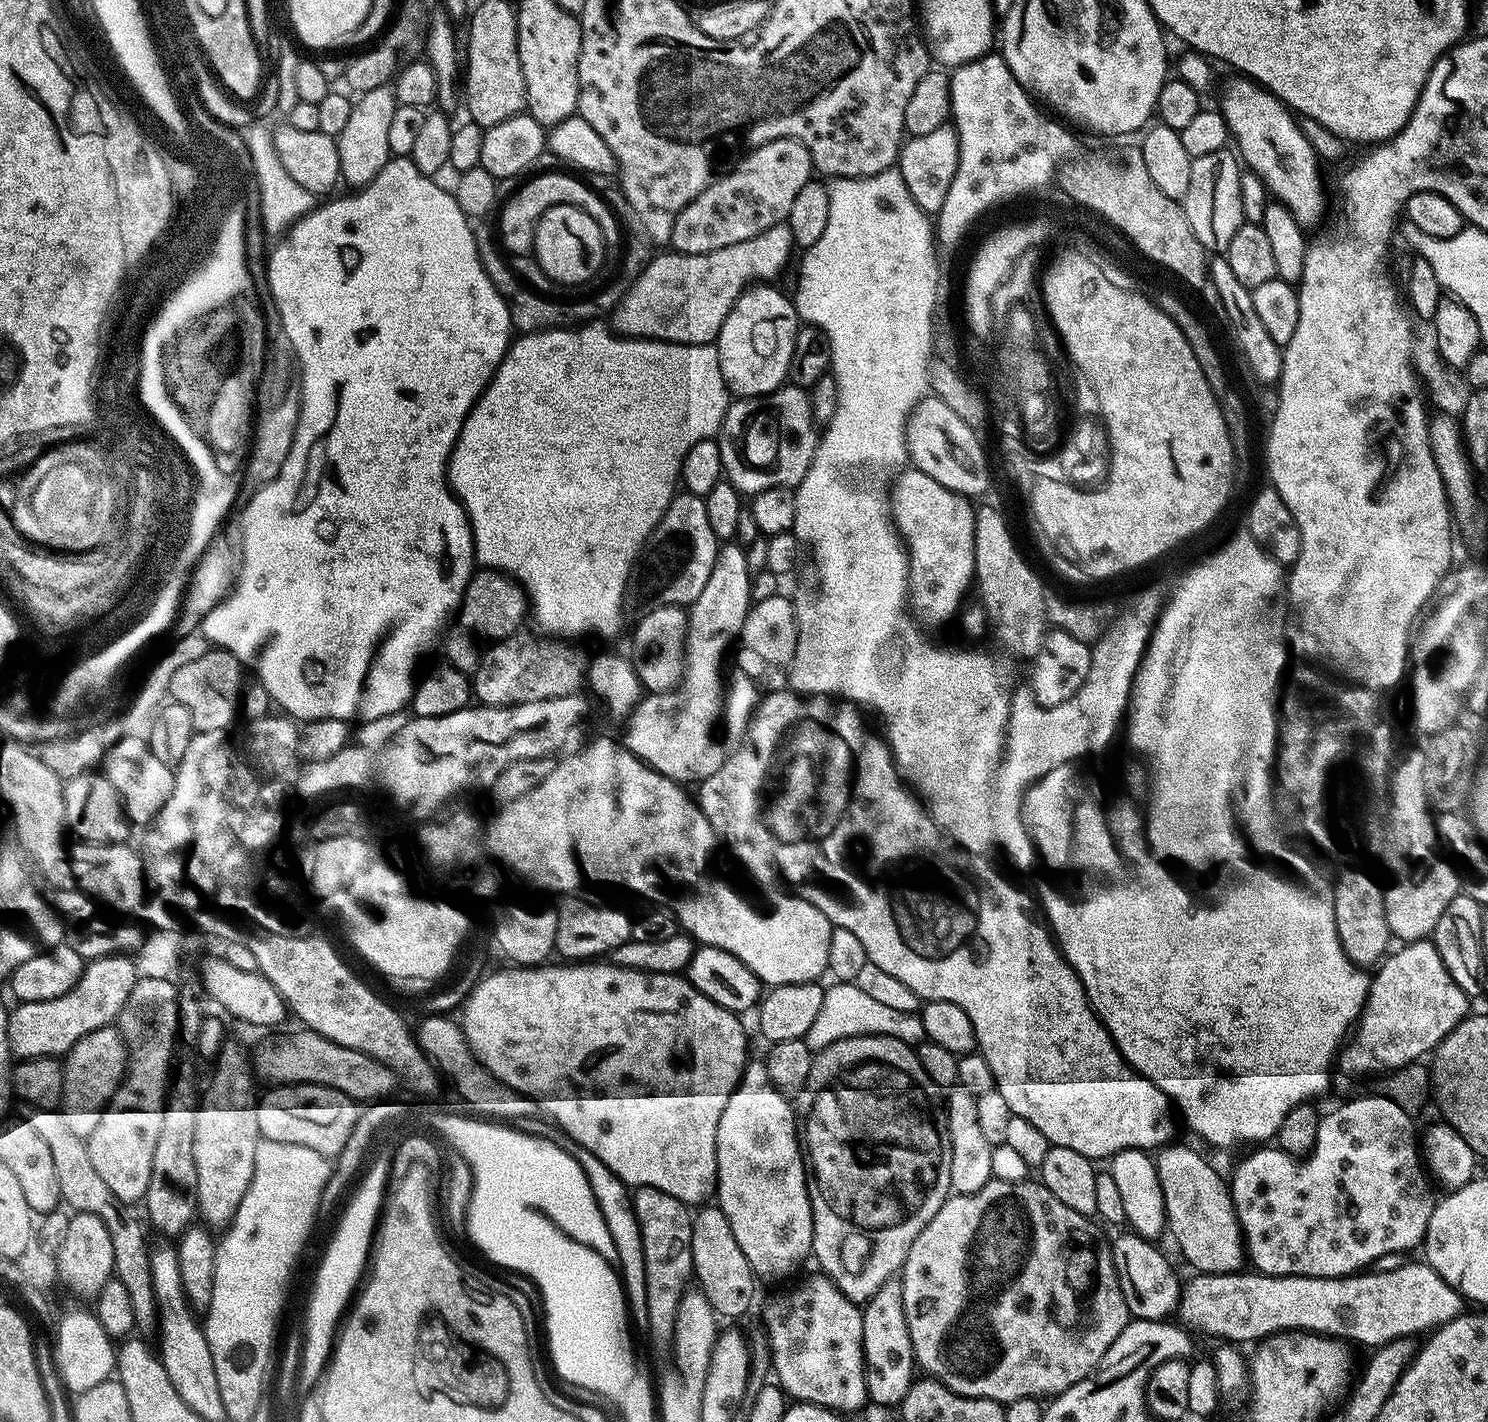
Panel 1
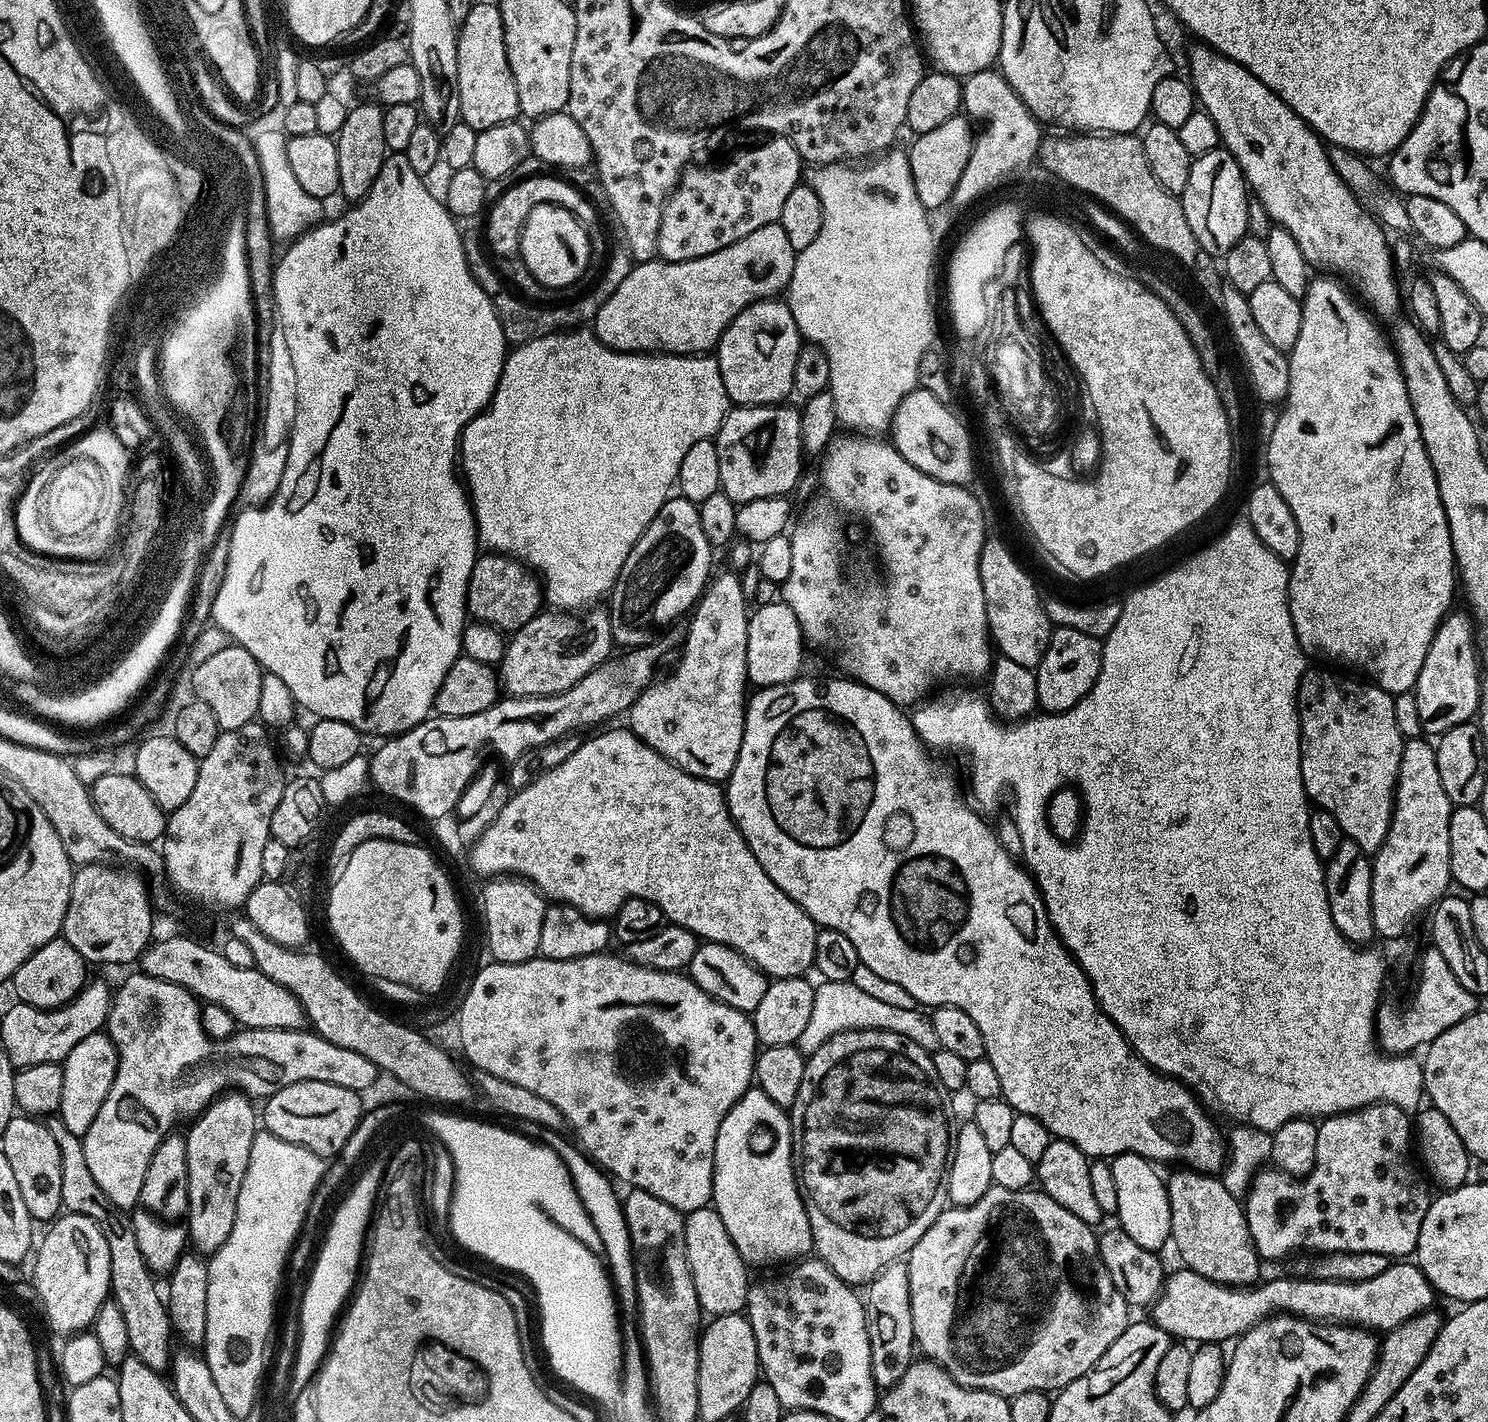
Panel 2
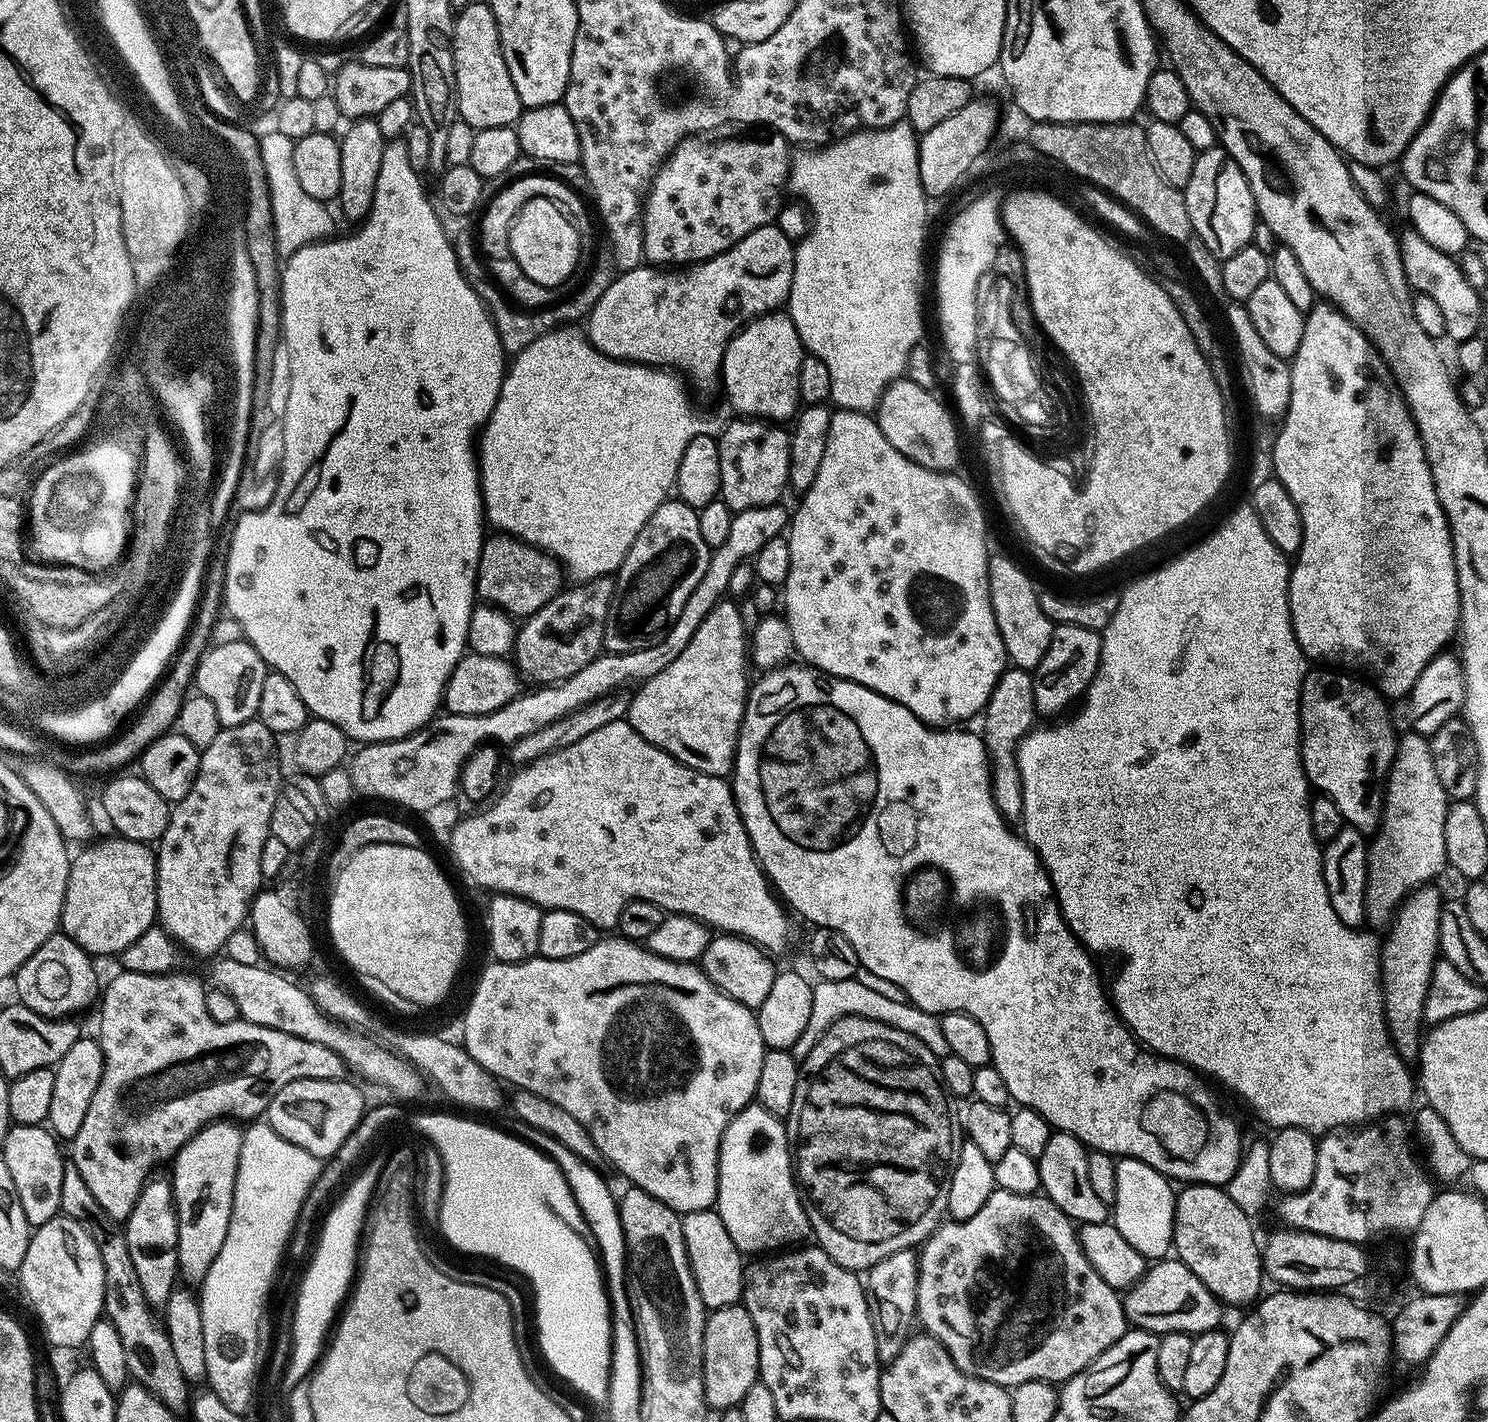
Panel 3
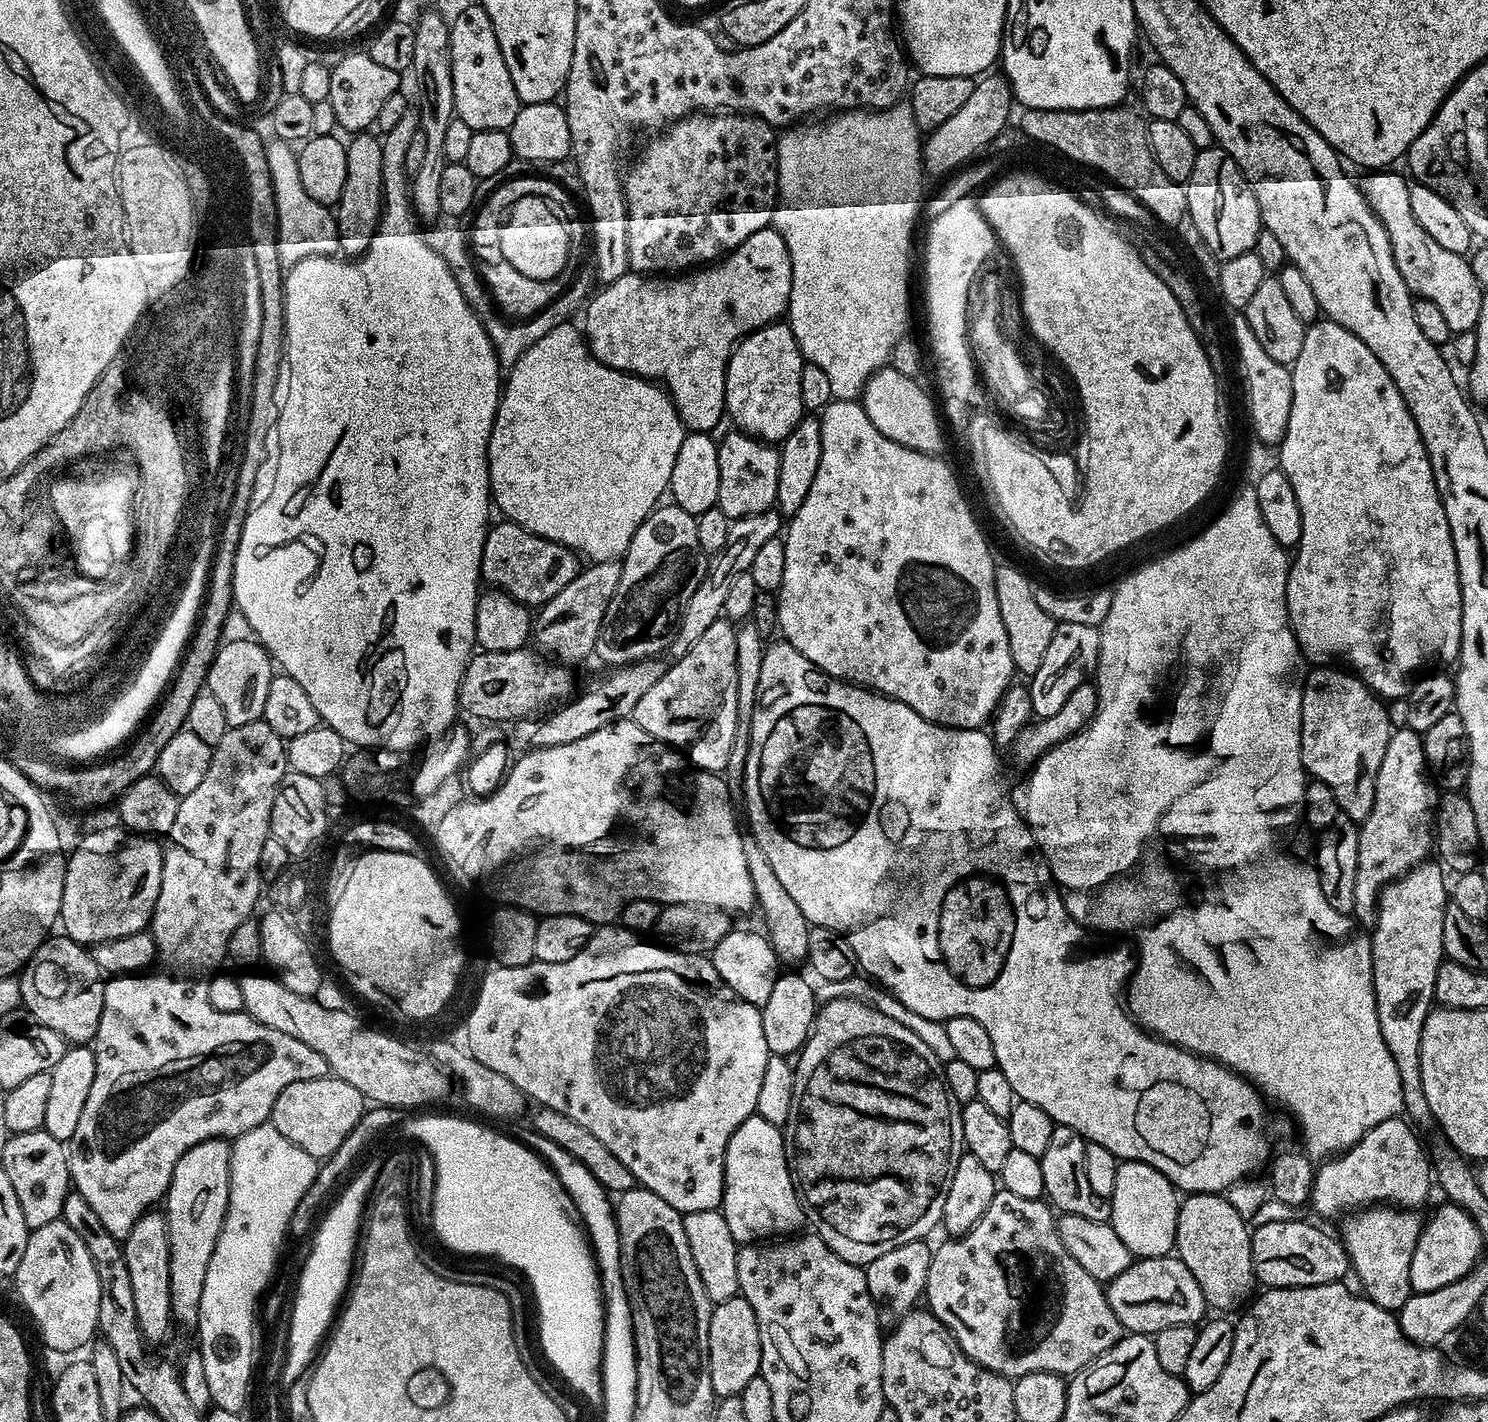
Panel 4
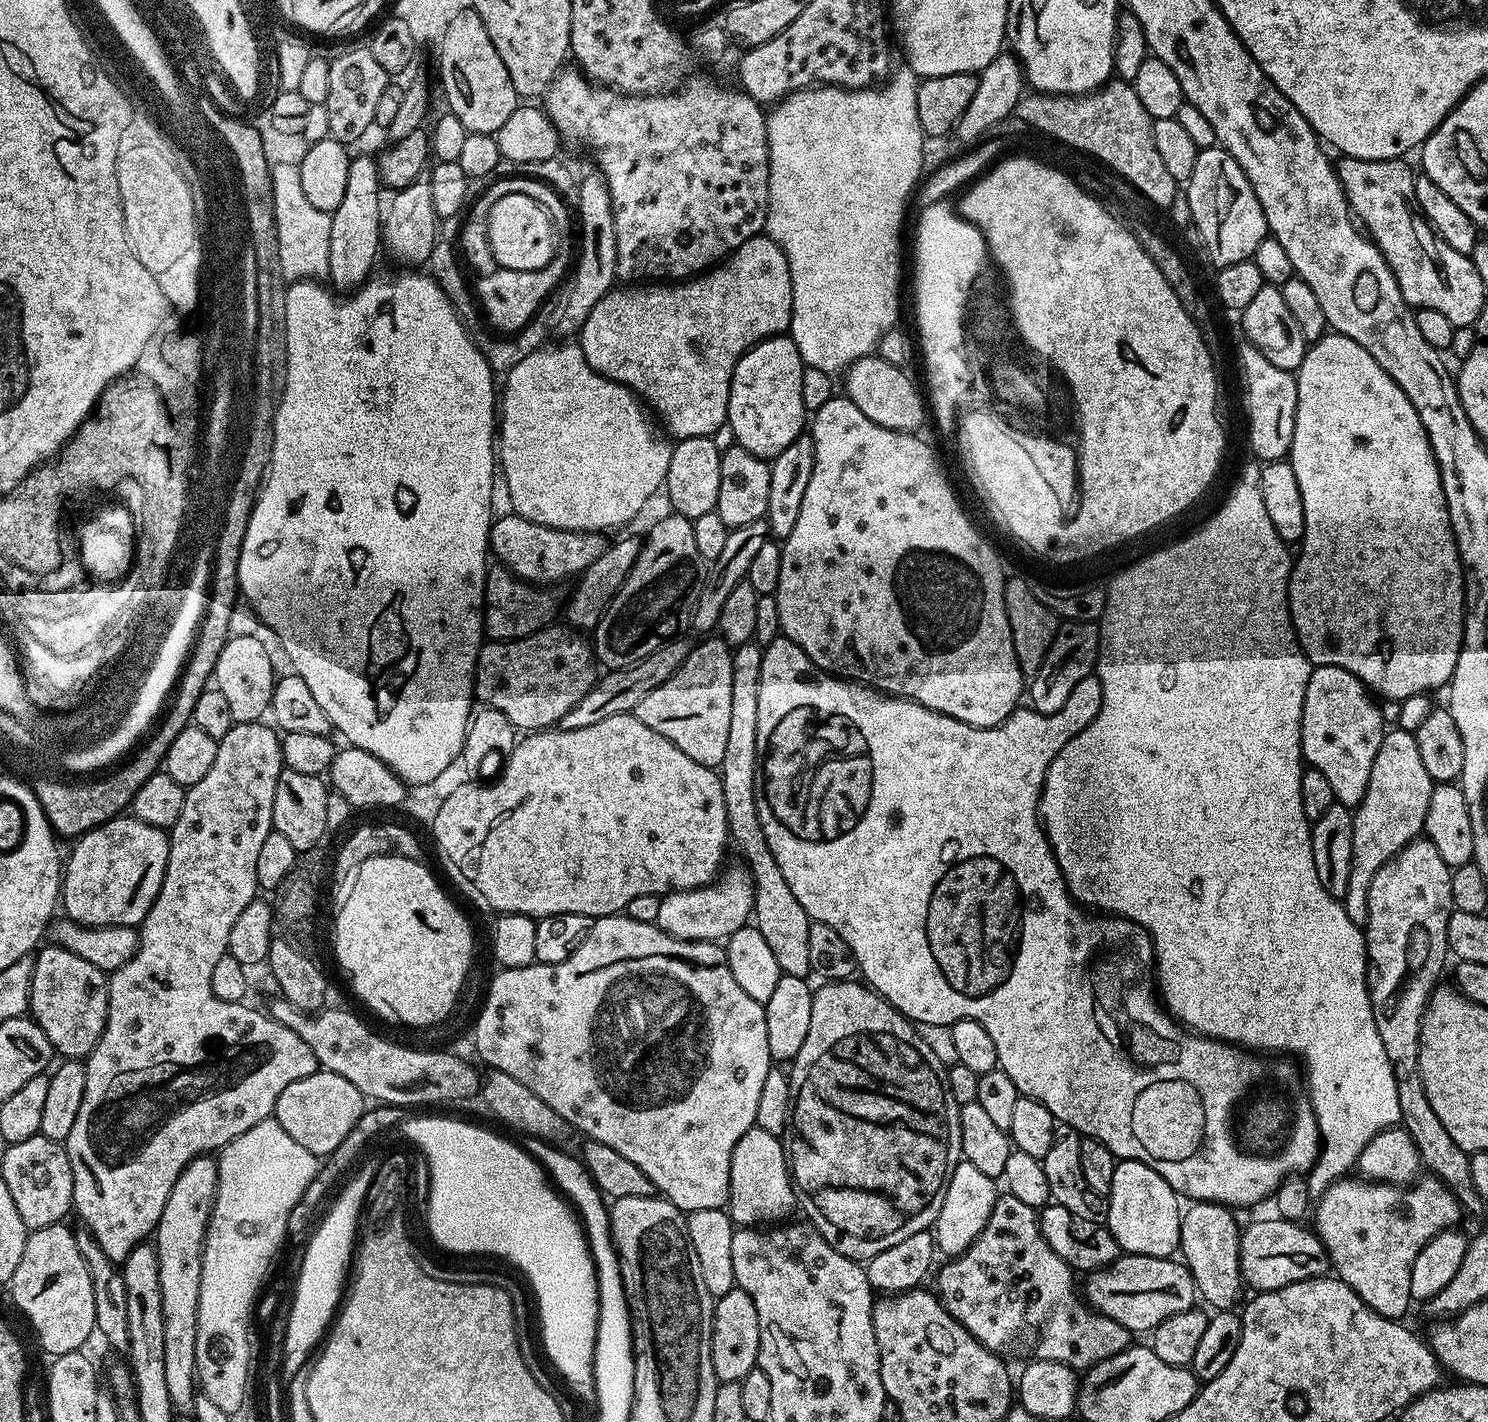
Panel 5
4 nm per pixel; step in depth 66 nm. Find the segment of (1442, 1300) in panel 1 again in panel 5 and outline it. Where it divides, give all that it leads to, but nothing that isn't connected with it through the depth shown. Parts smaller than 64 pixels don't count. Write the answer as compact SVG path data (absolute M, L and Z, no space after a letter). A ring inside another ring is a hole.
M1120 1254L1112 1264L1097 1268L1087 1278L1082 1284L1087 1303L1133 1334L1151 1333L1158 1322L1170 1318L1170 1314L1190 1310L1198 1300L1196 1284L1187 1265L1176 1258Z

